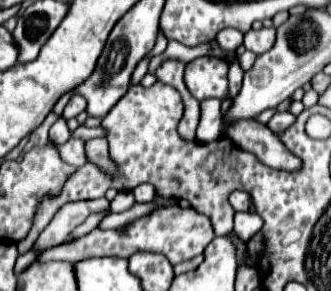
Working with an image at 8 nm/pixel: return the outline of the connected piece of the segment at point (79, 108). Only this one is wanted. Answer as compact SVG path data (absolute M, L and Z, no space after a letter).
M73 93L73 95L71 95L71 99L69 99L69 103L67 103L67 107L65 107L63 117L67 117L67 119L77 117L79 113L85 111L85 107L87 107L85 97L83 97L83 95L79 95L79 93Z

